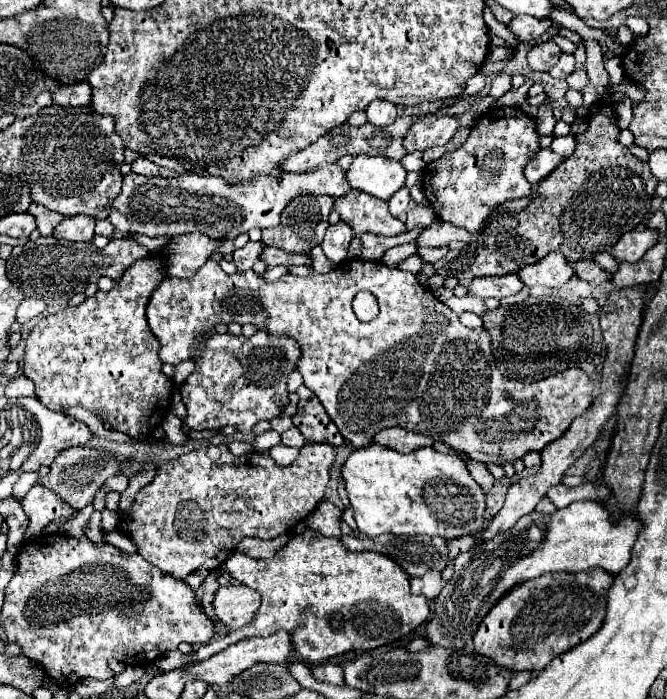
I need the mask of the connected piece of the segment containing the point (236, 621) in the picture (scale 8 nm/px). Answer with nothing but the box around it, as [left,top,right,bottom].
[213,585,261,631]

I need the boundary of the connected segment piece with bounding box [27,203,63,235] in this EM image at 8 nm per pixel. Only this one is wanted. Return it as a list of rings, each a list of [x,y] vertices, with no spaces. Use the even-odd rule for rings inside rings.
[[[35,203],[29,205],[27,213],[31,213],[31,215],[35,217],[35,221],[37,221],[37,231],[39,231],[41,235],[51,235],[51,233],[53,233],[53,227],[55,227],[57,223],[61,223],[61,219],[63,219],[63,215],[53,213],[53,211],[49,211],[49,209],[41,207],[41,205],[35,205]]]

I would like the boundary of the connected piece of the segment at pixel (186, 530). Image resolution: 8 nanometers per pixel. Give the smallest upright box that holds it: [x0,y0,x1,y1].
[117,443,335,579]

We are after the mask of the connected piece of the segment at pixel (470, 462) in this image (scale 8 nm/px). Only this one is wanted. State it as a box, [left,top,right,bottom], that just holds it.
[467,457,495,491]

